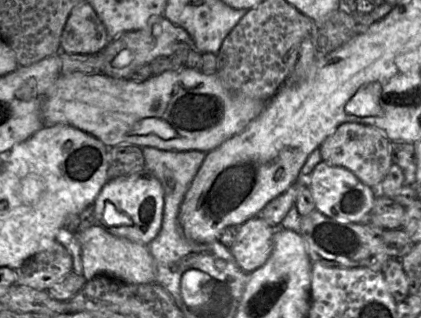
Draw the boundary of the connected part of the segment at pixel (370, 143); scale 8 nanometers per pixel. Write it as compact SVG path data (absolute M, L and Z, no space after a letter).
M344 122L324 139L318 149L323 161L345 167L361 182L373 189L377 189L393 164L390 154L390 143L391 141L373 126Z

